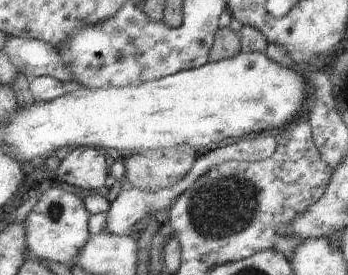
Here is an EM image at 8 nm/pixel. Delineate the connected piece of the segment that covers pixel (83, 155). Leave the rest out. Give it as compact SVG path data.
M77 147L62 159L56 176L59 181L80 189L102 189L110 161L98 149Z

